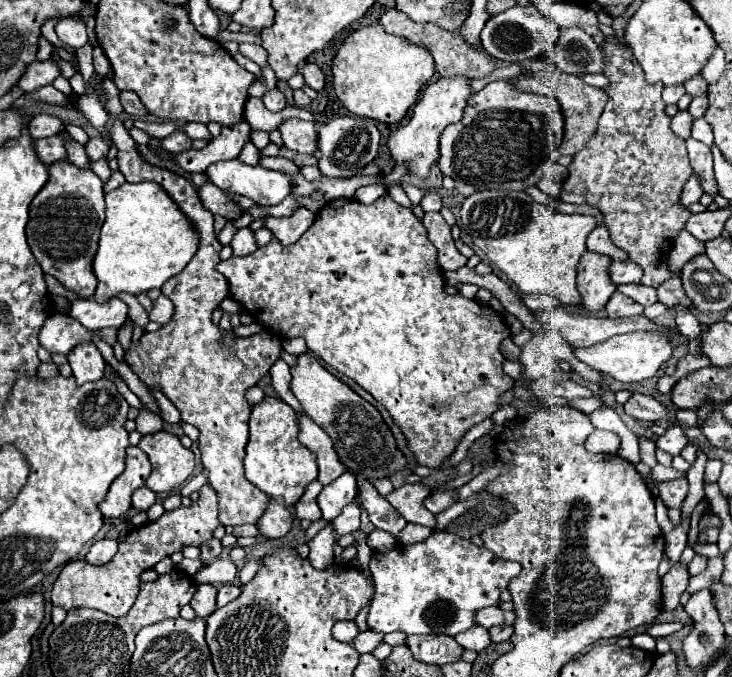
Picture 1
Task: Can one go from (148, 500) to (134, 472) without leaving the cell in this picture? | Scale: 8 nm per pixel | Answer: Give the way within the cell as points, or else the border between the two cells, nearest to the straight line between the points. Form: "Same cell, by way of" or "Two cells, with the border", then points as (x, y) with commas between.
Two cells, with the border (132, 506), (132, 497), (135, 493), (135, 490), (141, 489), (145, 485)

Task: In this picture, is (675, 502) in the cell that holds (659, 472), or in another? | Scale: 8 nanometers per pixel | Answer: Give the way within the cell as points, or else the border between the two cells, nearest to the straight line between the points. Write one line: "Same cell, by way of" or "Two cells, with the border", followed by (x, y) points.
Two cells, with the border (655, 485), (660, 481), (667, 481), (670, 479), (680, 478), (682, 477), (682, 475)

